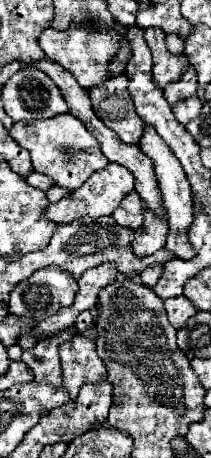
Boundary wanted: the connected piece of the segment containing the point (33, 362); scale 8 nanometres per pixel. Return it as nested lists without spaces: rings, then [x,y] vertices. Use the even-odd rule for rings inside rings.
[[[64,329],[54,337],[40,339],[32,351],[22,353],[22,361],[34,371],[34,381],[50,383],[54,387],[62,385],[62,369],[60,369],[60,343],[72,339],[76,329]]]

